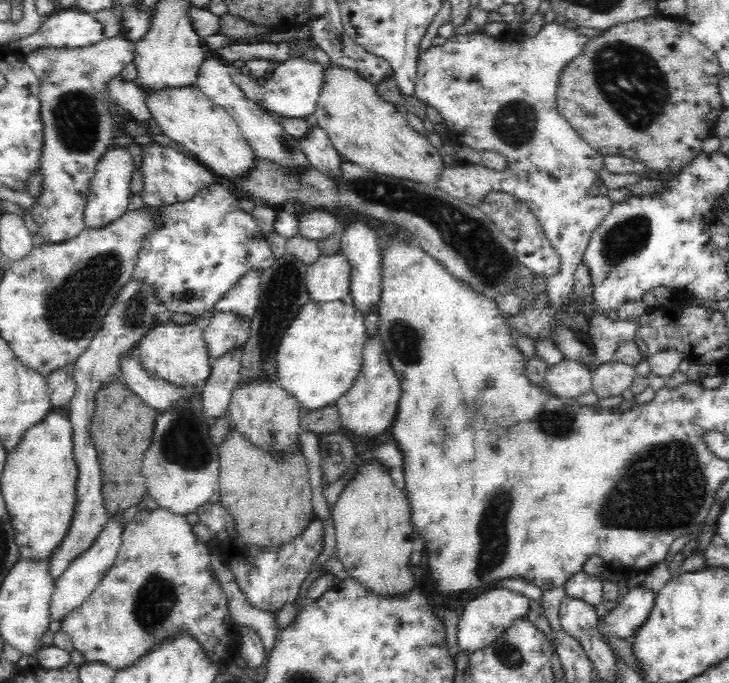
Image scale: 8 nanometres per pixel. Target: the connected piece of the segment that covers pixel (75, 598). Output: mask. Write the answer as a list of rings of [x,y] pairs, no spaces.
[[[120,515],[111,518],[108,526],[104,528],[104,532],[96,538],[96,542],[92,547],[83,554],[80,554],[75,560],[55,578],[55,585],[50,602],[51,620],[62,621],[68,614],[72,614],[74,610],[82,608],[82,604],[88,600],[88,596],[98,588],[100,582],[104,578],[105,572],[111,567],[112,561],[120,548],[123,527],[120,525]]]

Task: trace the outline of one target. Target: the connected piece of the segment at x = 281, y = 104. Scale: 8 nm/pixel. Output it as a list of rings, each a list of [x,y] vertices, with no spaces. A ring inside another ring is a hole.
[[[288,59],[280,64],[277,69],[270,70],[262,86],[244,70],[231,69],[233,81],[244,91],[250,102],[257,104],[262,111],[272,115],[275,119],[305,119],[315,114],[317,96],[322,80],[322,66],[311,60]]]

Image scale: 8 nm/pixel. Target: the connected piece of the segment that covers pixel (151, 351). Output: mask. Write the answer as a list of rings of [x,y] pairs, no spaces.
[[[171,320],[153,327],[137,345],[136,357],[142,368],[154,378],[177,387],[196,387],[211,374],[211,362],[207,355],[202,328],[194,322],[176,325]]]

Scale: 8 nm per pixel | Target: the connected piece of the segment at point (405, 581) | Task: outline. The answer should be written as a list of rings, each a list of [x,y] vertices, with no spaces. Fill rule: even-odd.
[[[371,460],[356,468],[358,475],[346,484],[332,508],[337,558],[343,563],[347,576],[353,578],[369,594],[384,600],[407,598],[419,584],[410,563],[412,539],[416,532],[405,489],[400,486],[397,477],[392,477],[379,468],[377,460]]]

